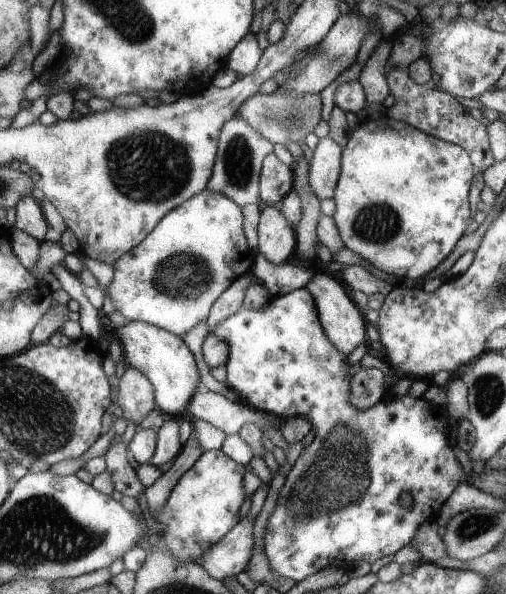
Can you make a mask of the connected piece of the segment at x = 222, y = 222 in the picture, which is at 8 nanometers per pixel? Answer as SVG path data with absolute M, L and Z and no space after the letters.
M205 189L168 213L156 229L149 233L135 249L117 258L113 264L114 275L111 284L106 288L106 293L117 312L123 314L128 321L147 322L184 338L189 328L207 320L217 298L237 278L251 271L253 260L256 260L253 256L255 249L251 250L247 246L243 234L241 207L223 194Z

